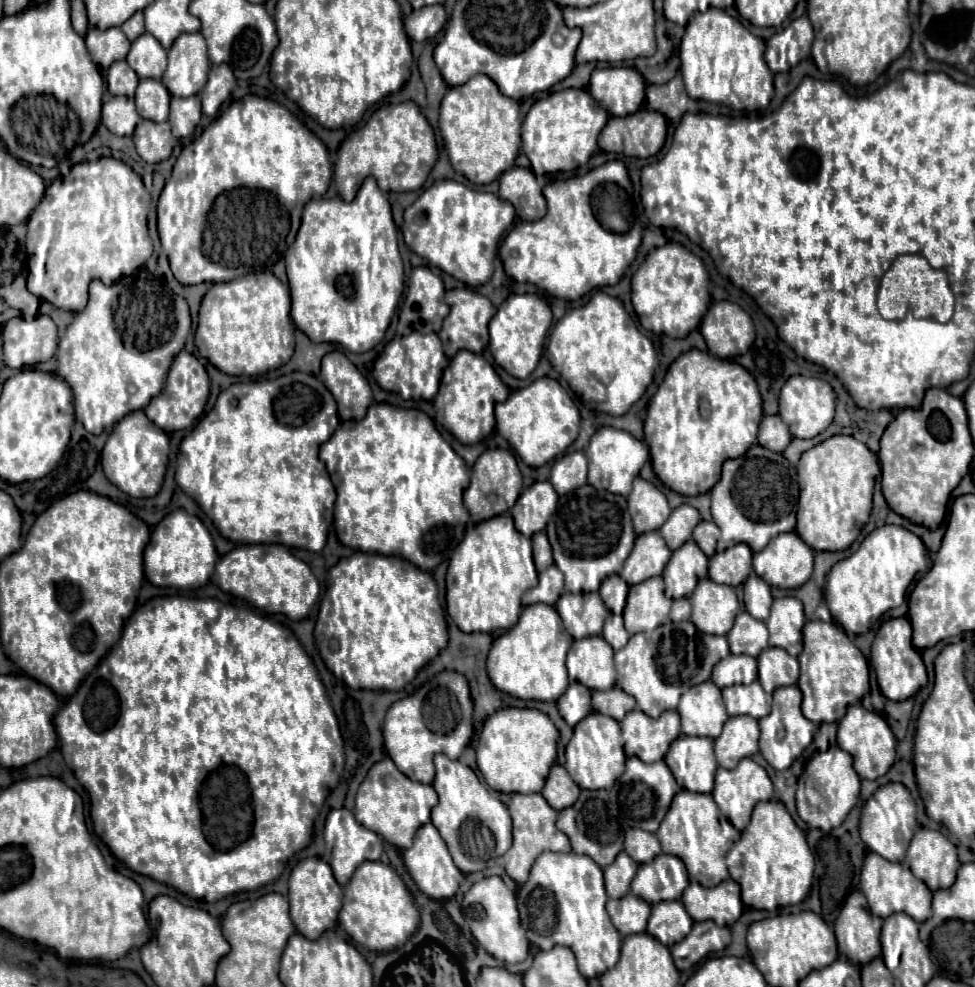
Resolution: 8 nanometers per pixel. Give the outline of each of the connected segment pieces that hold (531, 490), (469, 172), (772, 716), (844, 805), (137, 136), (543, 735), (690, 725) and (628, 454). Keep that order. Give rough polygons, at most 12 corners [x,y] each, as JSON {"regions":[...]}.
{"regions":[[[535,482],[511,508],[515,528],[531,538],[557,506],[551,482]],[[475,74],[447,90],[451,166],[489,184],[515,164],[519,100]],[[801,690],[773,692],[759,720],[759,752],[787,770],[811,744],[817,724],[801,714]],[[831,746],[805,774],[827,810],[799,812],[823,832],[841,826],[859,798],[851,754]],[[141,120],[133,134],[137,154],[167,160],[175,138],[169,122]],[[535,708],[485,720],[477,766],[497,792],[541,792],[557,728]],[[711,680],[687,690],[677,712],[687,736],[717,738],[729,718]],[[603,426],[585,454],[587,482],[627,496],[649,448]]]}

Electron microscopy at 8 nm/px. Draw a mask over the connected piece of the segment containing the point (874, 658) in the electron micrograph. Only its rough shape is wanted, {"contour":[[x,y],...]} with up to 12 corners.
{"contour":[[907,618],[881,624],[871,646],[879,688],[907,700],[927,684]]}

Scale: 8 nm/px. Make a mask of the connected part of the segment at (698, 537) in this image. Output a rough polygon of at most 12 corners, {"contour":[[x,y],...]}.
{"contour":[[699,522],[693,540],[709,558],[715,554],[719,528]]}

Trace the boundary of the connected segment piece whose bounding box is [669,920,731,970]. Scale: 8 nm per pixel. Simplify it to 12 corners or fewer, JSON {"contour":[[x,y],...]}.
{"contour":[[695,922],[669,950],[679,970],[723,950],[731,934],[715,922]]}

